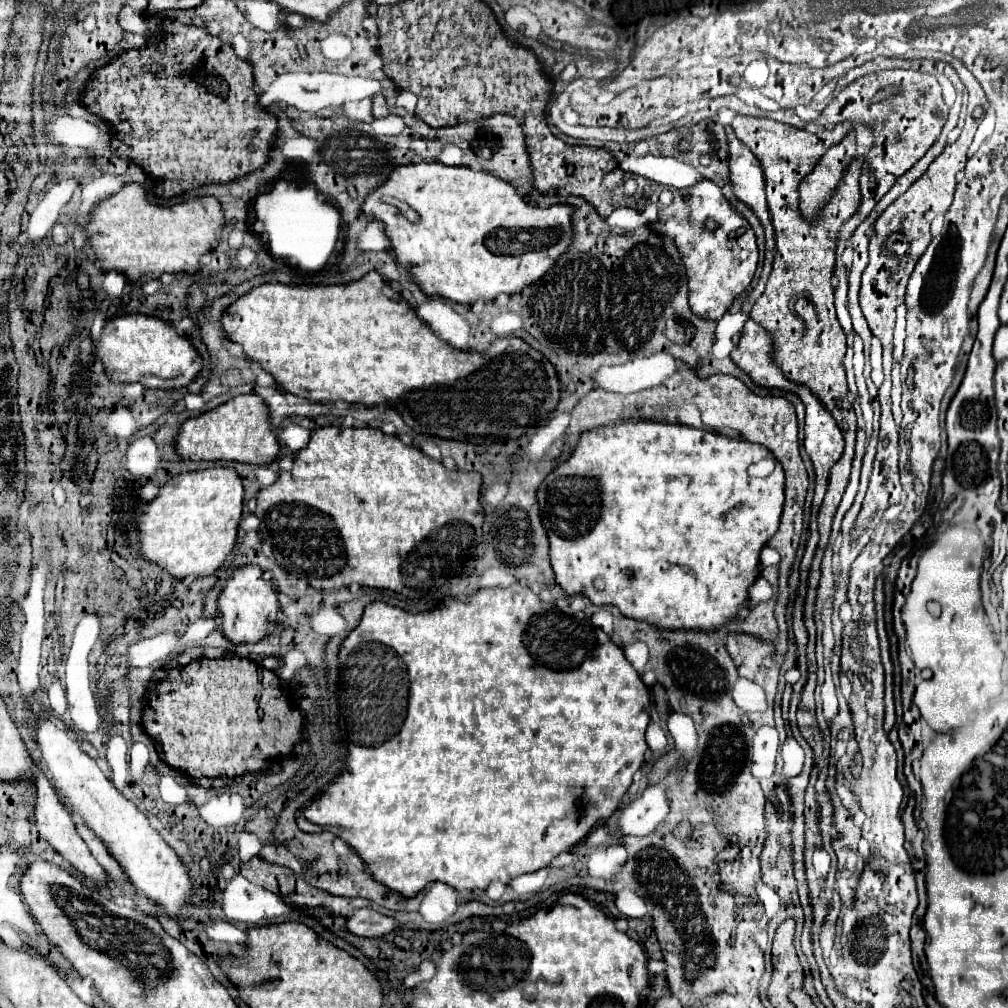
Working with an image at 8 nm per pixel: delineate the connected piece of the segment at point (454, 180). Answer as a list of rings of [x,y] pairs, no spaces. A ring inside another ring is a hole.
[[[438,162],[396,166],[388,180],[366,196],[360,210],[368,218],[372,216],[384,224],[386,238],[390,240],[390,252],[394,252],[396,262],[410,272],[412,282],[416,282],[426,296],[442,296],[458,304],[474,304],[478,298],[494,300],[502,292],[520,292],[524,286],[530,286],[536,278],[548,272],[552,262],[556,262],[556,258],[572,242],[572,206],[556,204],[550,208],[538,208],[518,196],[508,182],[482,170],[474,172],[466,166],[444,166]],[[384,196],[412,208],[418,214],[418,220],[410,222],[398,206],[384,204]]]

